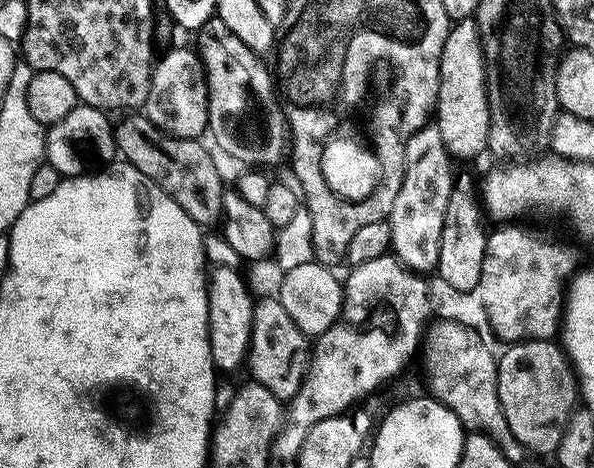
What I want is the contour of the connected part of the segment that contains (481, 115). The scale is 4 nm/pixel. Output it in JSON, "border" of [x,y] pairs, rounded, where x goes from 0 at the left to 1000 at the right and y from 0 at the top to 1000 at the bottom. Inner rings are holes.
{"border":[[[790,34],[759,49],[741,122],[739,167],[741,177],[734,184],[734,261],[731,269],[741,282],[747,318],[763,331],[808,327],[813,331],[822,310],[825,231],[822,229],[822,171],[815,162],[815,107],[808,100],[808,64],[801,58],[800,36]]]}

